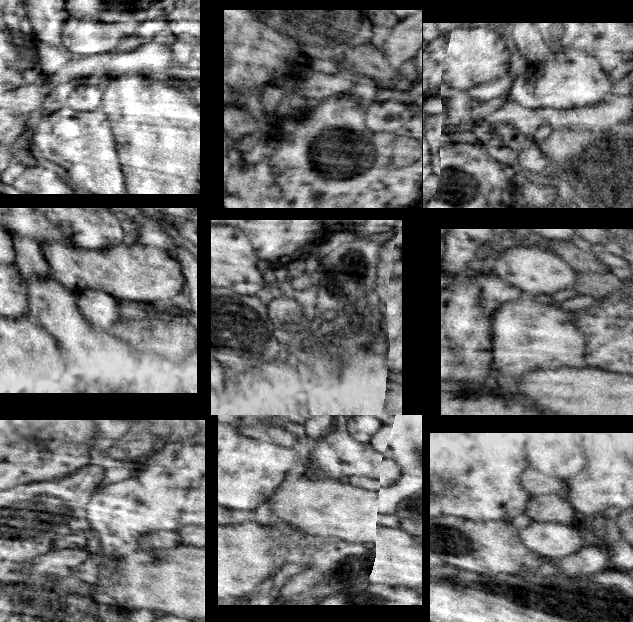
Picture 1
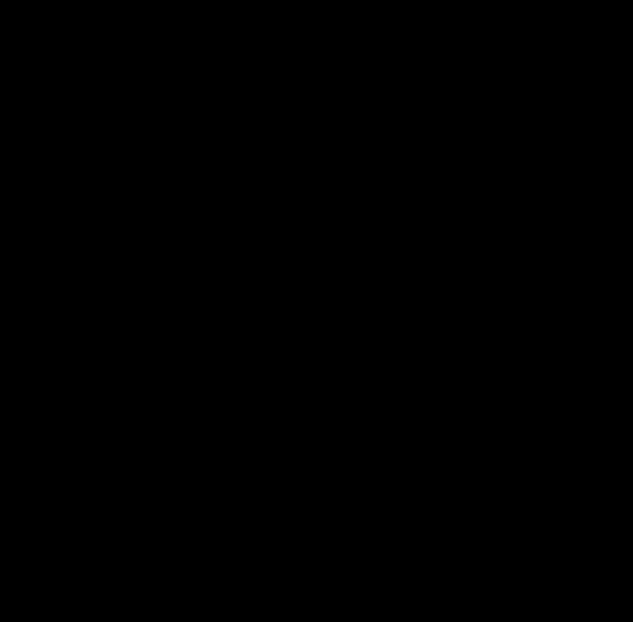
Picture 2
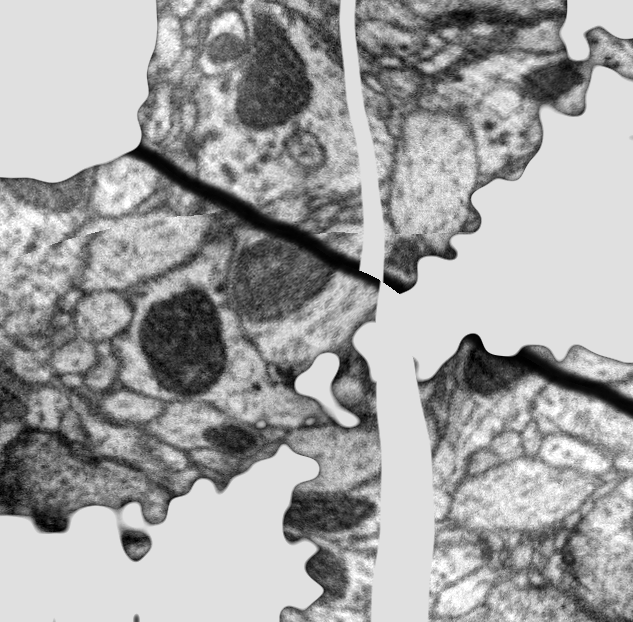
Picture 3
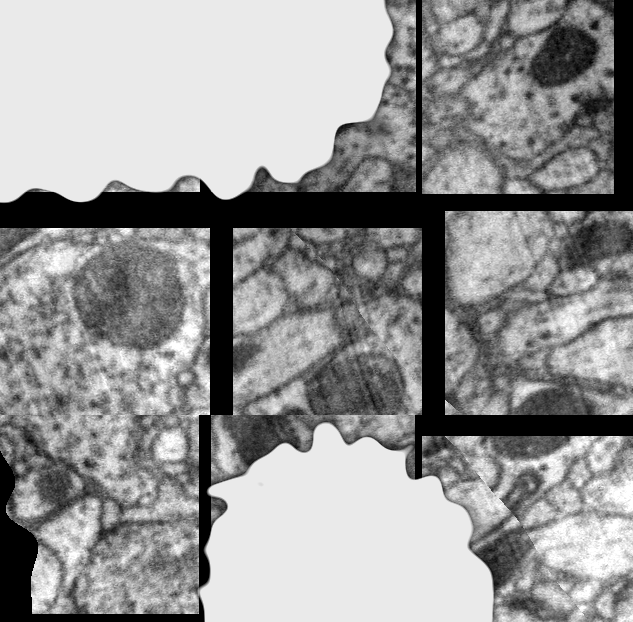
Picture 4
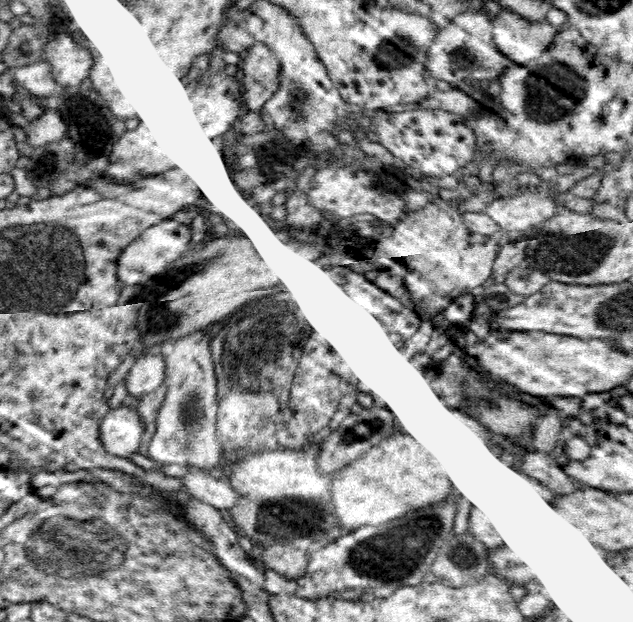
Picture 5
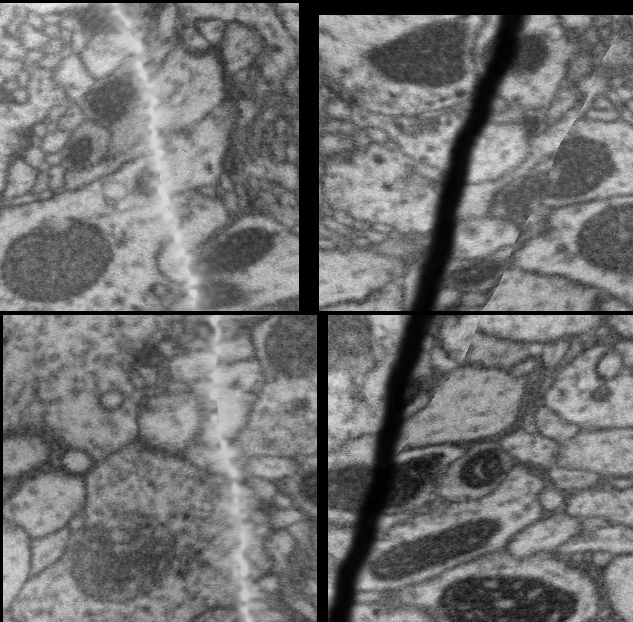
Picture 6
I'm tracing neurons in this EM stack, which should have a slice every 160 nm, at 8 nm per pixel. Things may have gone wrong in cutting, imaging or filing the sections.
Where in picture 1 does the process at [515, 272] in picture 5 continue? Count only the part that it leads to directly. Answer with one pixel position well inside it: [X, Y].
[98, 309]

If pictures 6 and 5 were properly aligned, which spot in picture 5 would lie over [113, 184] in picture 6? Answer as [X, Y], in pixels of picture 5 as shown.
[90, 192]

